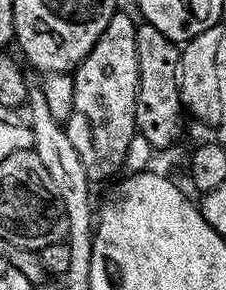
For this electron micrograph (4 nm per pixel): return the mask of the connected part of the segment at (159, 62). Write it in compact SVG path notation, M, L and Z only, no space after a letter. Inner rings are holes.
M141 21L136 28L138 48L138 92L136 93L136 128L150 140L153 151L160 152L180 138L180 57L181 47L171 42L154 24Z

